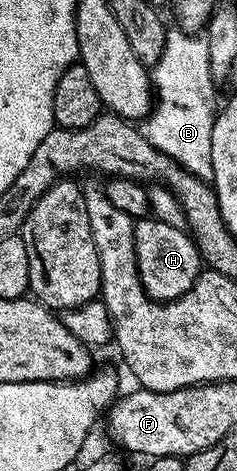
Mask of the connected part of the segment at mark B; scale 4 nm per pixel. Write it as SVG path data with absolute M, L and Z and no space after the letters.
M179 27L169 28L160 61L151 70L151 84L155 105L141 122L142 136L198 179L213 182L212 125L218 112L218 87L211 76L205 36Z

